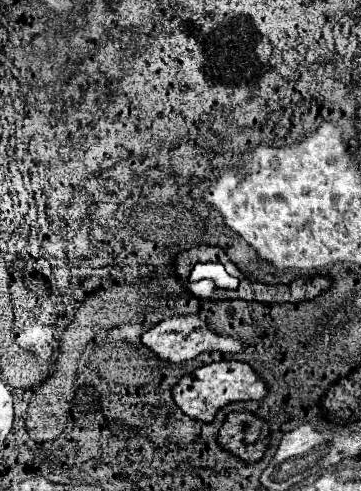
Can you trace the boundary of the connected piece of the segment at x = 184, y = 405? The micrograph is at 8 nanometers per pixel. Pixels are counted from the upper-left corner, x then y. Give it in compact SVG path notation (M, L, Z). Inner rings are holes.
M219 361L211 365L203 365L193 373L185 375L173 387L175 405L191 419L201 423L213 423L217 411L235 401L259 401L267 395L267 385L255 375L255 371L241 361Z

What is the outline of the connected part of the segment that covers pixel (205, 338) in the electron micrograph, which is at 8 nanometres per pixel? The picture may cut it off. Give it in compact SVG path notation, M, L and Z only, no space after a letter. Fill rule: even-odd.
M187 315L187 317L173 317L173 319L167 319L159 325L155 325L153 329L149 329L147 333L143 333L141 337L141 343L151 349L157 357L161 357L163 361L169 361L173 365L179 365L183 361L189 361L189 359L195 359L199 353L203 351L221 351L221 353L237 353L243 349L241 341L239 339L233 339L233 337L221 337L221 335L215 335L213 331L207 329L207 323L195 315Z

